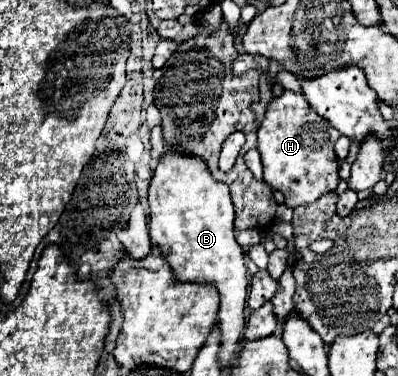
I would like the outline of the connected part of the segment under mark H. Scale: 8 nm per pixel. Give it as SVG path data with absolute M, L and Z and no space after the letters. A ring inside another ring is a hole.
M284 89L268 103L266 117L258 127L258 151L264 165L264 181L284 193L288 207L310 205L338 185L338 157L334 143L340 133L306 103L302 93Z

